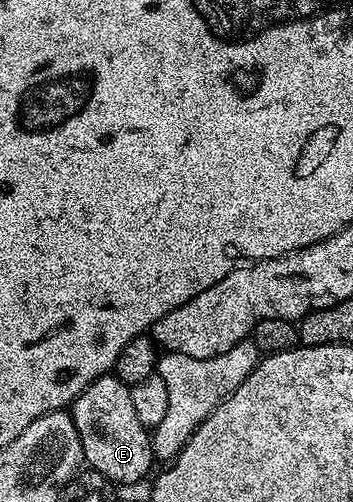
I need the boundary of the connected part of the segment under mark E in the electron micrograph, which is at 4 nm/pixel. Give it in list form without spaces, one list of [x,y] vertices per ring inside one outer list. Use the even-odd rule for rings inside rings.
[[[114,373],[104,374],[85,387],[70,403],[69,413],[81,440],[84,463],[90,469],[101,472],[108,483],[120,482],[123,486],[131,486],[147,473],[152,473],[153,455],[148,427],[137,420],[131,387],[116,378]]]

